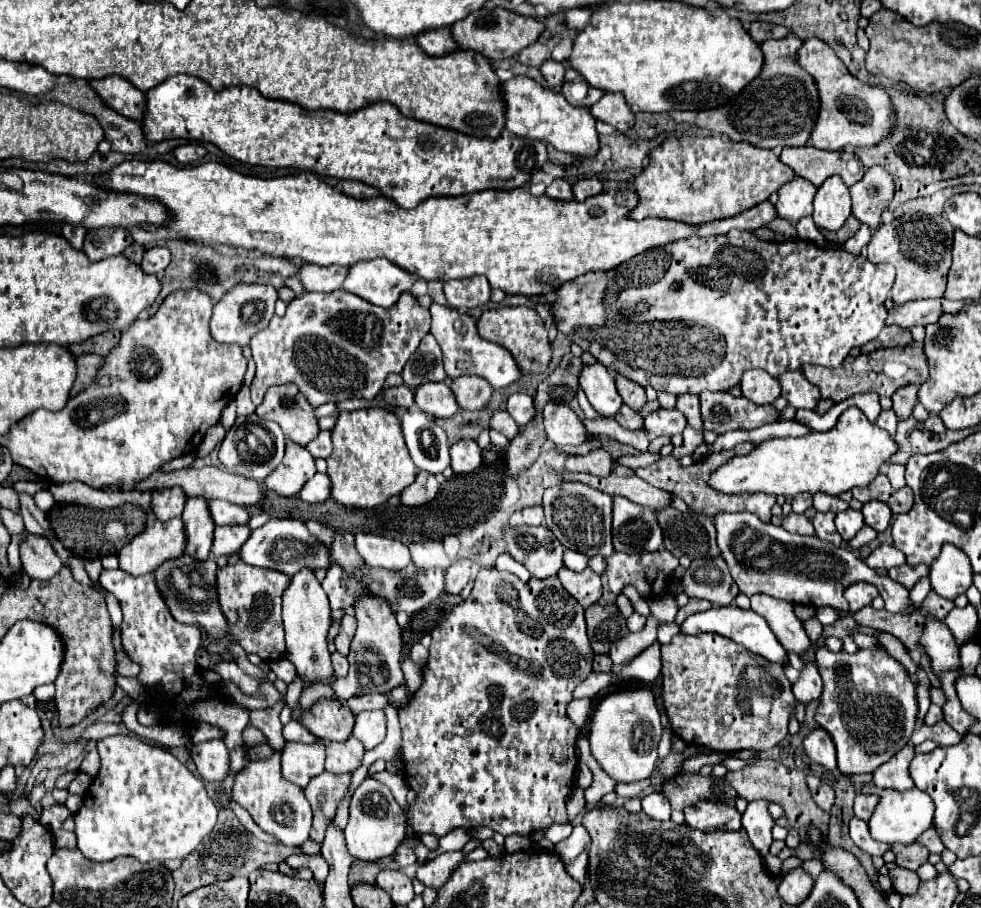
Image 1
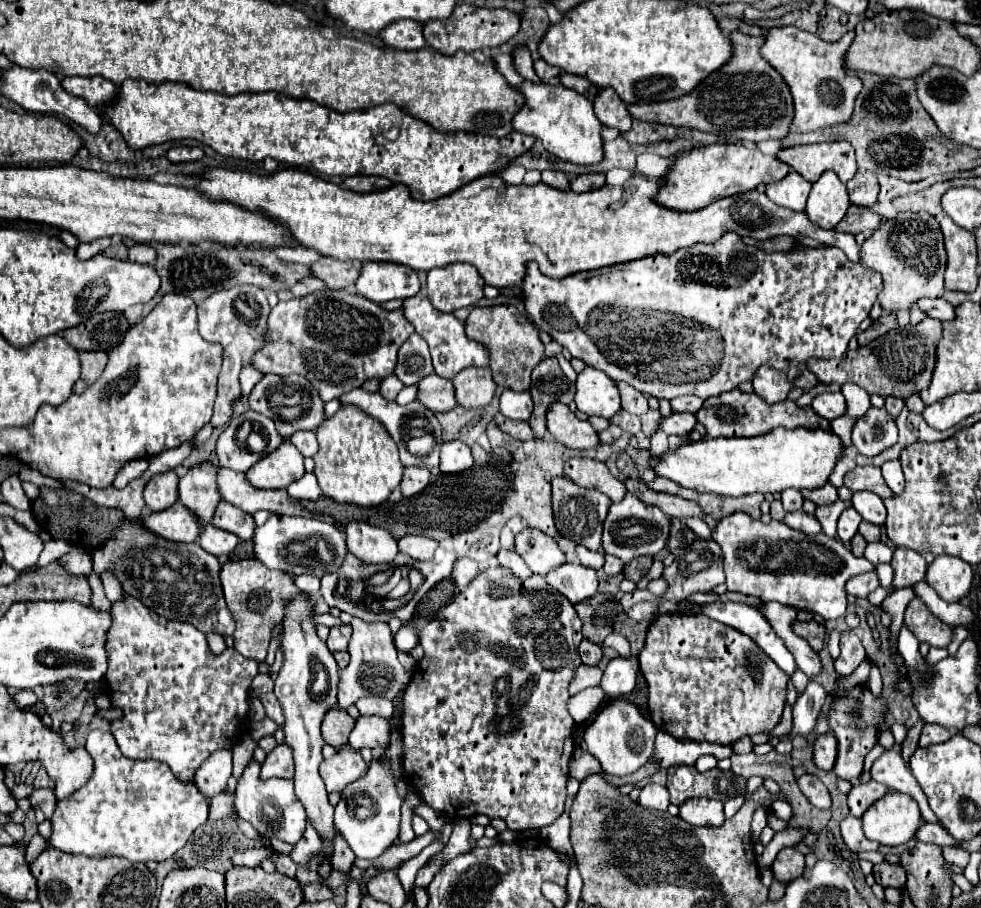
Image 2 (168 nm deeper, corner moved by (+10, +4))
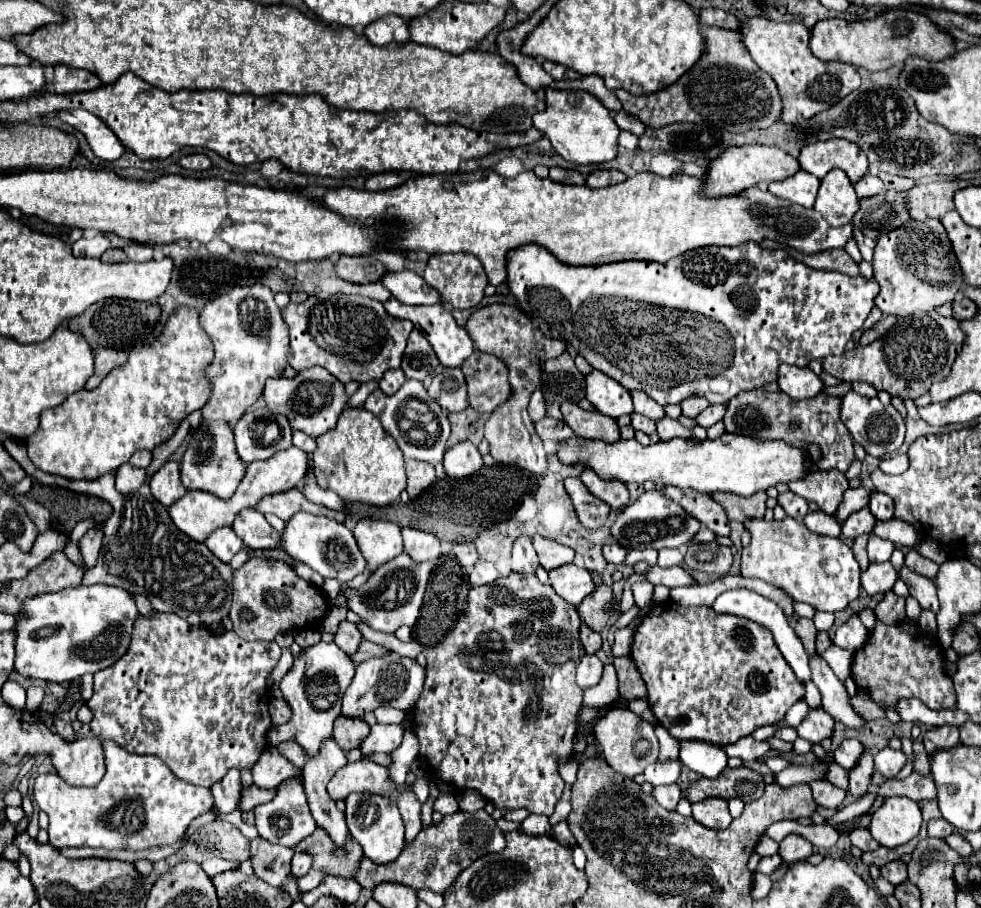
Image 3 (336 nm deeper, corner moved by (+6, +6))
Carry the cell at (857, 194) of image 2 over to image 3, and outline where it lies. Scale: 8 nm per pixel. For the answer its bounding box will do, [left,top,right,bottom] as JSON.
[855,173,883,199]

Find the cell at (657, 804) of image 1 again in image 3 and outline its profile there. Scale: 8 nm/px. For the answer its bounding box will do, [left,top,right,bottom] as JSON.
[653,785,681,809]

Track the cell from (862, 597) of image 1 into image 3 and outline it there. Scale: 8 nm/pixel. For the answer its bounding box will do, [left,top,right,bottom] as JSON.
[861,561,897,595]

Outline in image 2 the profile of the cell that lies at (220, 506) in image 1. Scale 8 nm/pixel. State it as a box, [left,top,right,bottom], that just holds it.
[211,501,257,541]

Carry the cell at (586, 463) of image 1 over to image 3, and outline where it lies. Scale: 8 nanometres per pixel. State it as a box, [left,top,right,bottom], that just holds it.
[579,467,629,509]

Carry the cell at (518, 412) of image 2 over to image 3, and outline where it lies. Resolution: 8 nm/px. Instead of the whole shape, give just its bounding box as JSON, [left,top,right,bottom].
[527,389,545,421]

